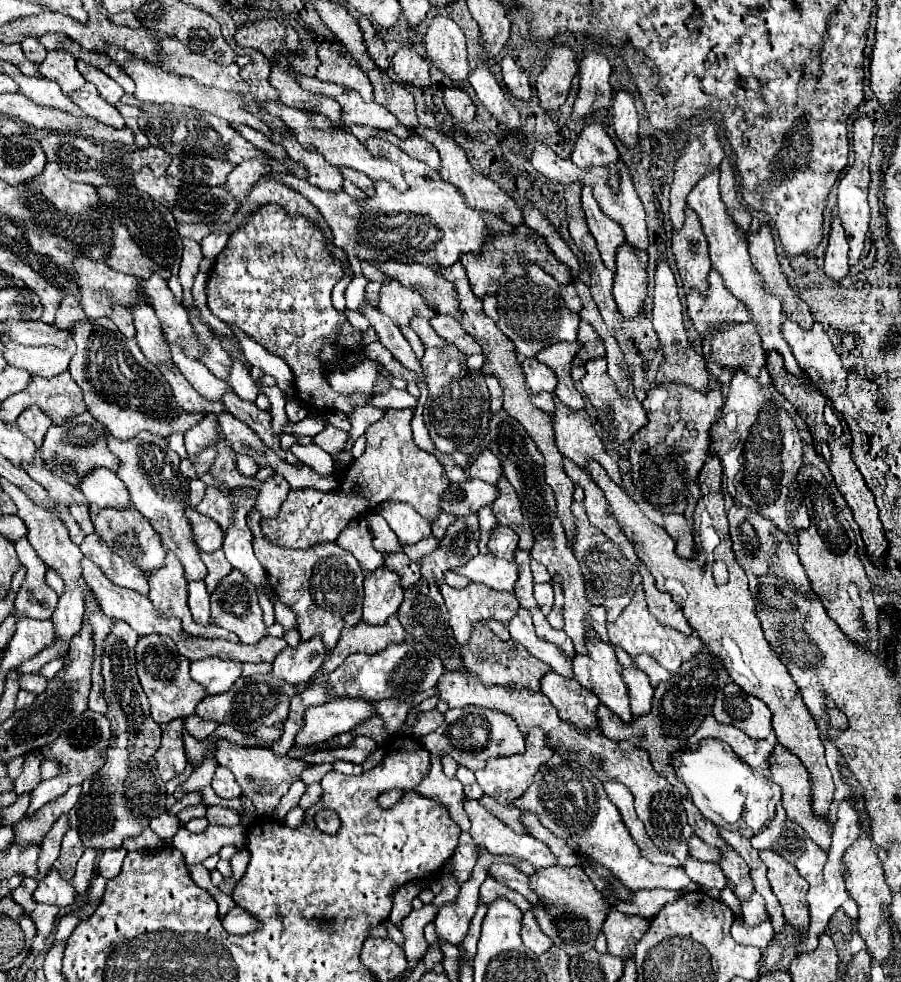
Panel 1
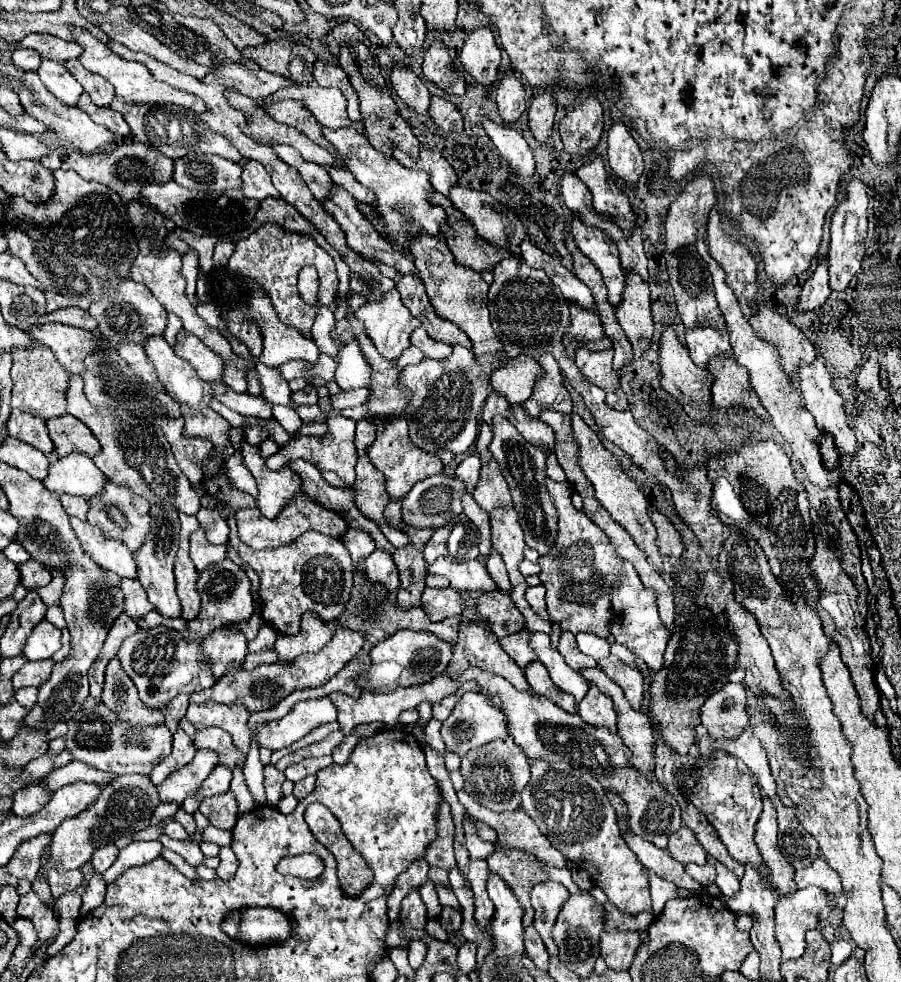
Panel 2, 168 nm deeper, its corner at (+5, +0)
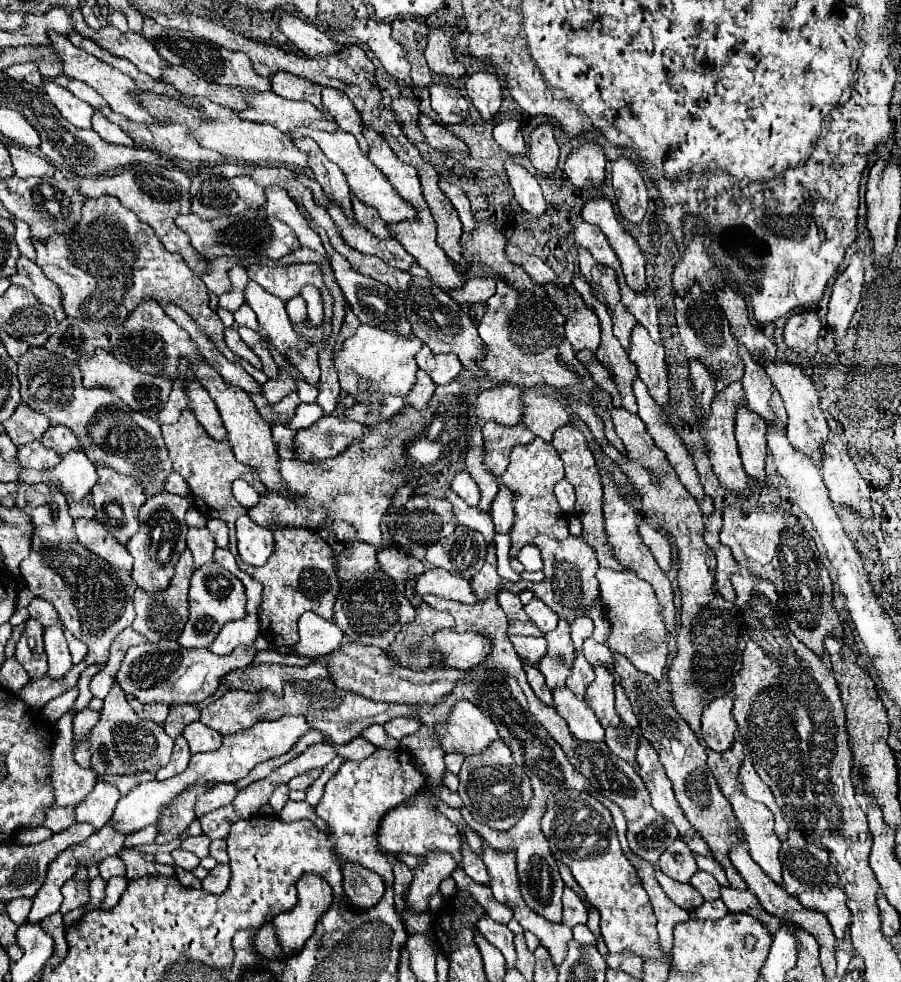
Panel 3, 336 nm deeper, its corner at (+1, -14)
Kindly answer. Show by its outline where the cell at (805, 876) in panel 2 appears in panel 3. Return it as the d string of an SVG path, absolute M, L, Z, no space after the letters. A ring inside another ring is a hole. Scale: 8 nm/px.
M835 886L829 892L803 892L797 896L799 902L807 908L815 908L823 914L827 914L829 924L833 926L835 938L841 940L849 928L849 920L851 920L851 912L845 904L845 892Z

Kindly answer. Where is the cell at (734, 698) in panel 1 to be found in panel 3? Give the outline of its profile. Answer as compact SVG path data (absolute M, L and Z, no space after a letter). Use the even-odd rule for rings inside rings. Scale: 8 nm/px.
M729 696L715 698L707 708L705 714L701 716L701 738L705 740L707 748L715 752L725 752L731 748L735 732L737 732L737 722L731 714L733 700Z

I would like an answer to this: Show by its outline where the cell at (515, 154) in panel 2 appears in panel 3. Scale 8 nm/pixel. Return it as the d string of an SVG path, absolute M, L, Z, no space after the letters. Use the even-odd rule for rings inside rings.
M511 156L505 160L505 170L509 176L509 184L513 188L517 204L523 208L523 212L539 218L545 214L545 200L539 182L533 174L529 174L527 168L523 168L517 160Z

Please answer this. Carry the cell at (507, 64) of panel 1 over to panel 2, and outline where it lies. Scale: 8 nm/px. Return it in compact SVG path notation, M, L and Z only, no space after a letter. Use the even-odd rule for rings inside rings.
M505 74L497 86L497 108L505 122L515 122L527 110L523 82L513 74Z

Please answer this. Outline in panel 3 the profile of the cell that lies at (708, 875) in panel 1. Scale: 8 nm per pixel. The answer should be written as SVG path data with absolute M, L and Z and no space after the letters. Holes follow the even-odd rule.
M697 870L697 874L693 874L693 878L689 880L689 884L693 884L693 886L701 892L701 896L703 896L705 900L717 900L717 898L719 898L721 886L719 886L719 882L717 882L711 874L707 874L707 872Z

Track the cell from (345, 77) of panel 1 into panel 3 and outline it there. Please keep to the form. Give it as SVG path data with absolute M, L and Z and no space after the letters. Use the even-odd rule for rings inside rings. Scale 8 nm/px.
M323 88L323 106L335 118L335 122L339 124L341 130L351 132L357 138L361 152L367 154L369 146L367 146L367 140L363 138L363 122L359 118L359 112L355 110L353 102L347 98L347 94L337 88Z

